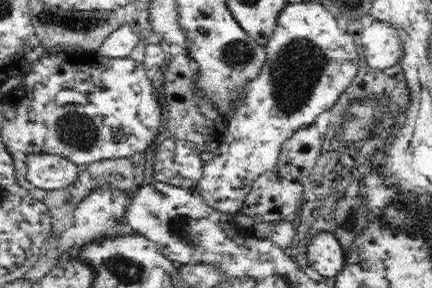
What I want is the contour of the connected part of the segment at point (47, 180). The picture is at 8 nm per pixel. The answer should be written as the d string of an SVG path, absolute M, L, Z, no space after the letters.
M29 152L23 155L23 159L27 166L26 178L36 188L65 188L79 174L79 167L61 155Z

